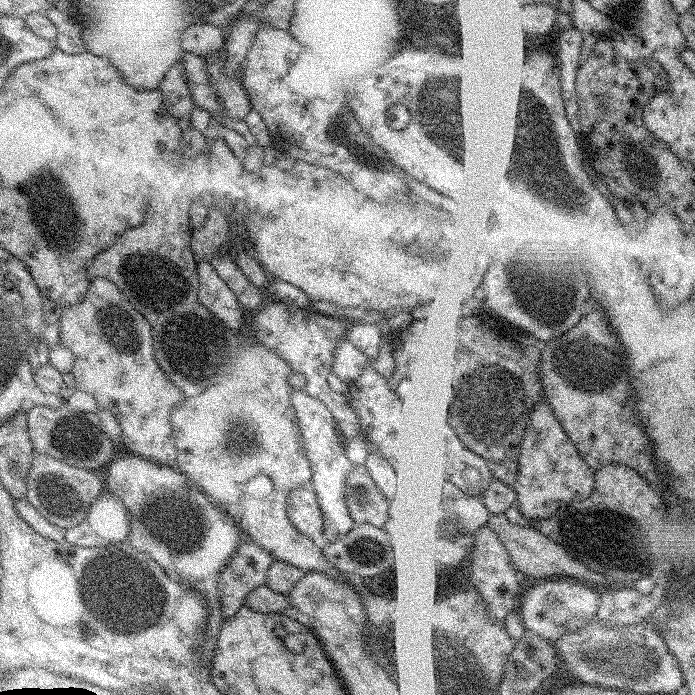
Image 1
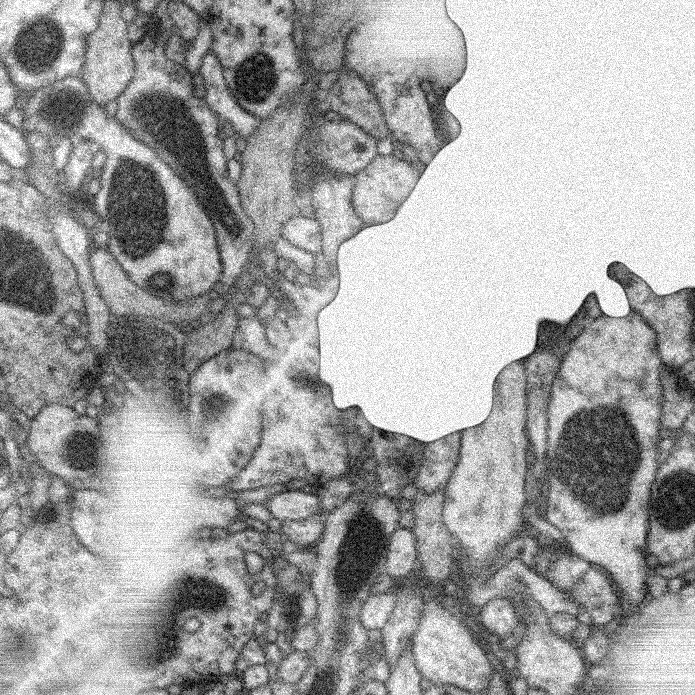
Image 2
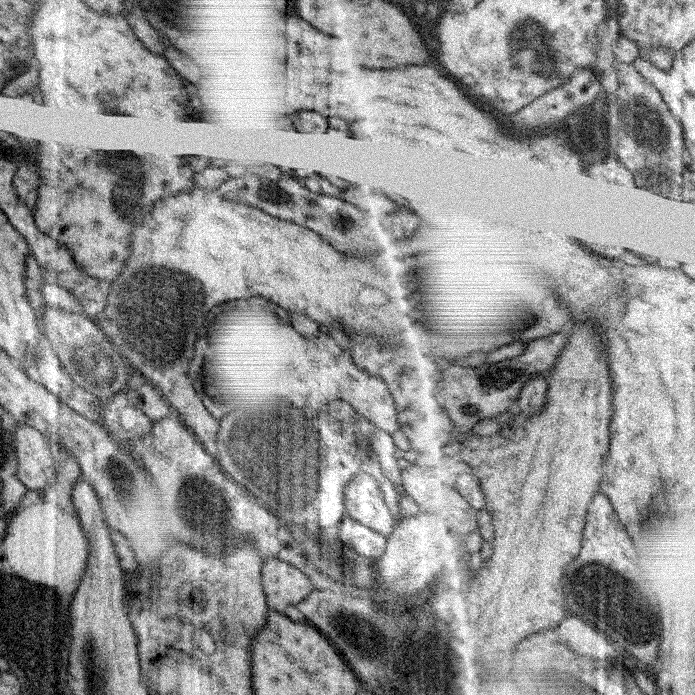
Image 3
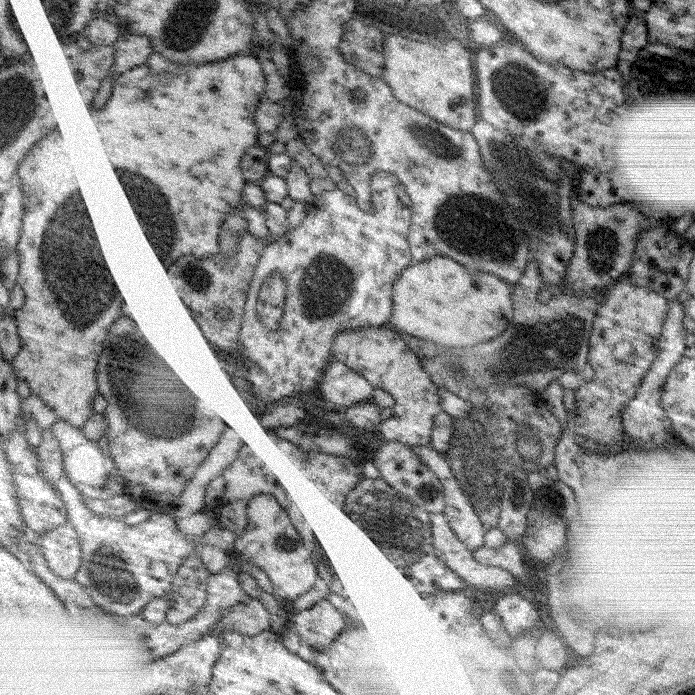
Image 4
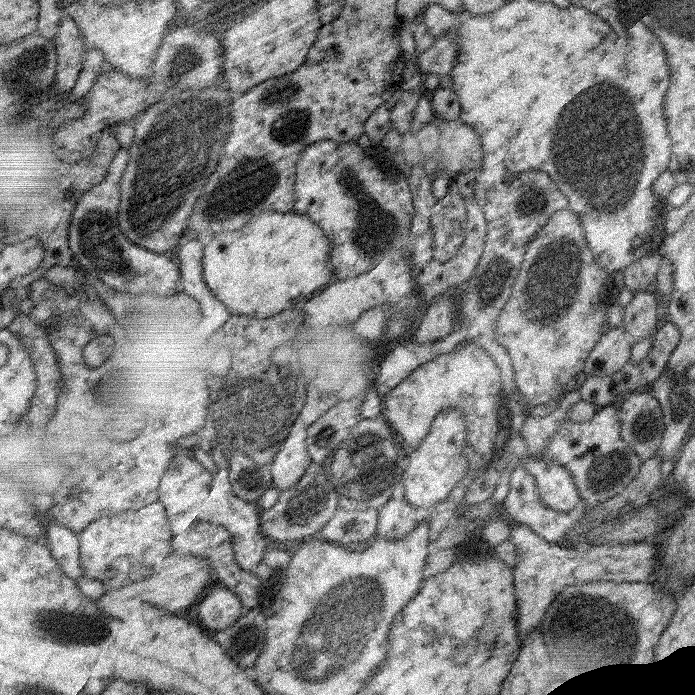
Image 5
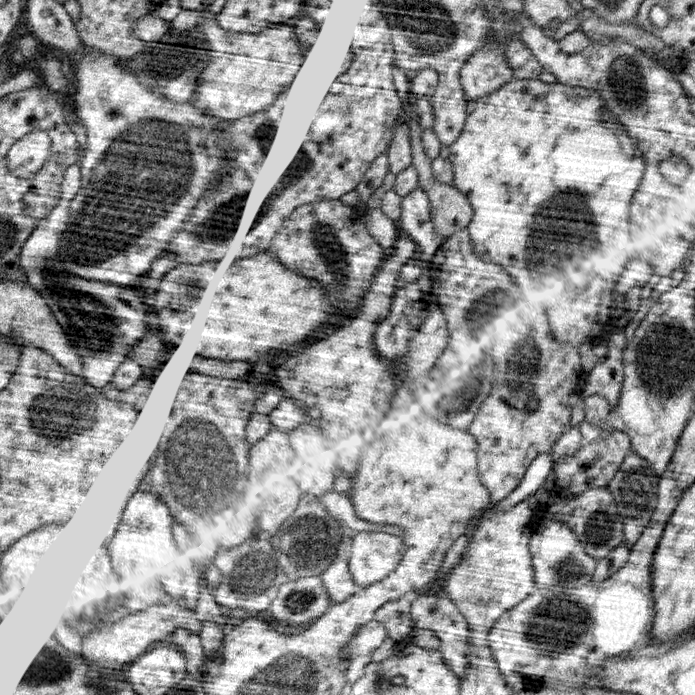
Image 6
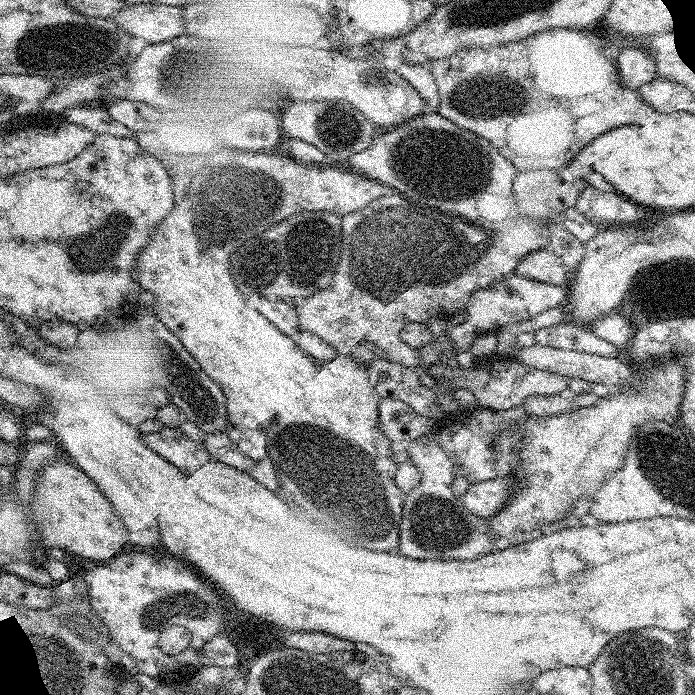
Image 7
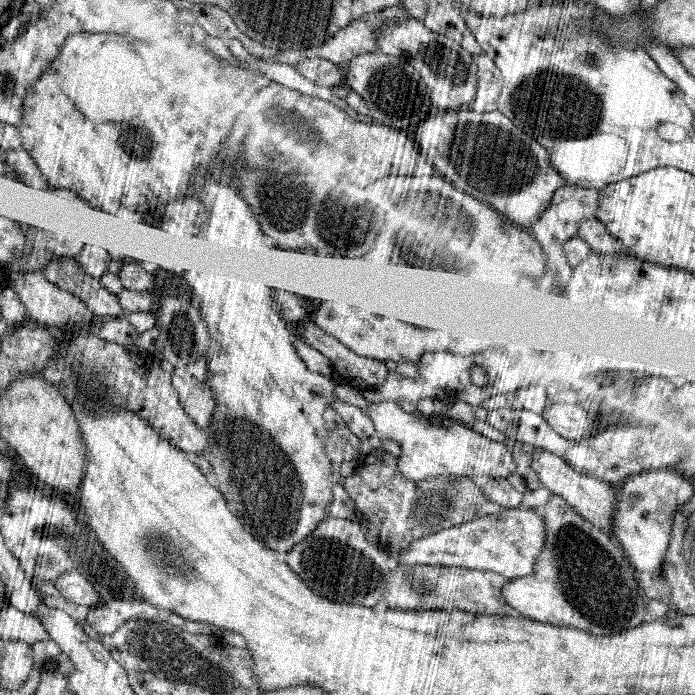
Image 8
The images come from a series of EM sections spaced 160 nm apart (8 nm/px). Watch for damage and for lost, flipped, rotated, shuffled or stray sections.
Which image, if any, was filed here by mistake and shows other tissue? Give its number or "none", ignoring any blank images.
2

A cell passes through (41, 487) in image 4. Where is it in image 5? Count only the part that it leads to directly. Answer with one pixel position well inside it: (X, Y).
(694, 251)

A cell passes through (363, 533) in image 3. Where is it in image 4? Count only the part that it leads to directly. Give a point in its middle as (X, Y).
(270, 542)

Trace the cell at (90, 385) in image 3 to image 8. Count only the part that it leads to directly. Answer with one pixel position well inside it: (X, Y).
(322, 71)

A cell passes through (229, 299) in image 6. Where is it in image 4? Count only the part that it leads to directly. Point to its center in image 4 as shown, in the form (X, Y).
(435, 299)

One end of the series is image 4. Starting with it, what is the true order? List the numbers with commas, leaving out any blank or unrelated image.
4, 5, 6, 1, 8, 7, 3

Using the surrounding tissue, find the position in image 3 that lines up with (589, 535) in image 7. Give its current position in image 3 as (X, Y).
(623, 482)

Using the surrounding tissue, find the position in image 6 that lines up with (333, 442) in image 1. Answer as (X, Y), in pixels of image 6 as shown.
(331, 485)

